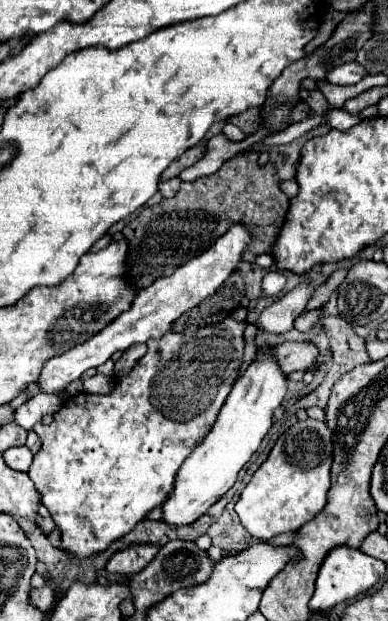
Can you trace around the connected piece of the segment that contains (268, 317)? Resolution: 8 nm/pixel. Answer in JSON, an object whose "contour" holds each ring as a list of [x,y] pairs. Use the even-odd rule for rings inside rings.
{"contour":[[[309,283],[297,285],[291,293],[269,305],[257,319],[257,329],[263,333],[287,333],[293,329],[293,321],[305,309],[307,301],[313,295]]]}

